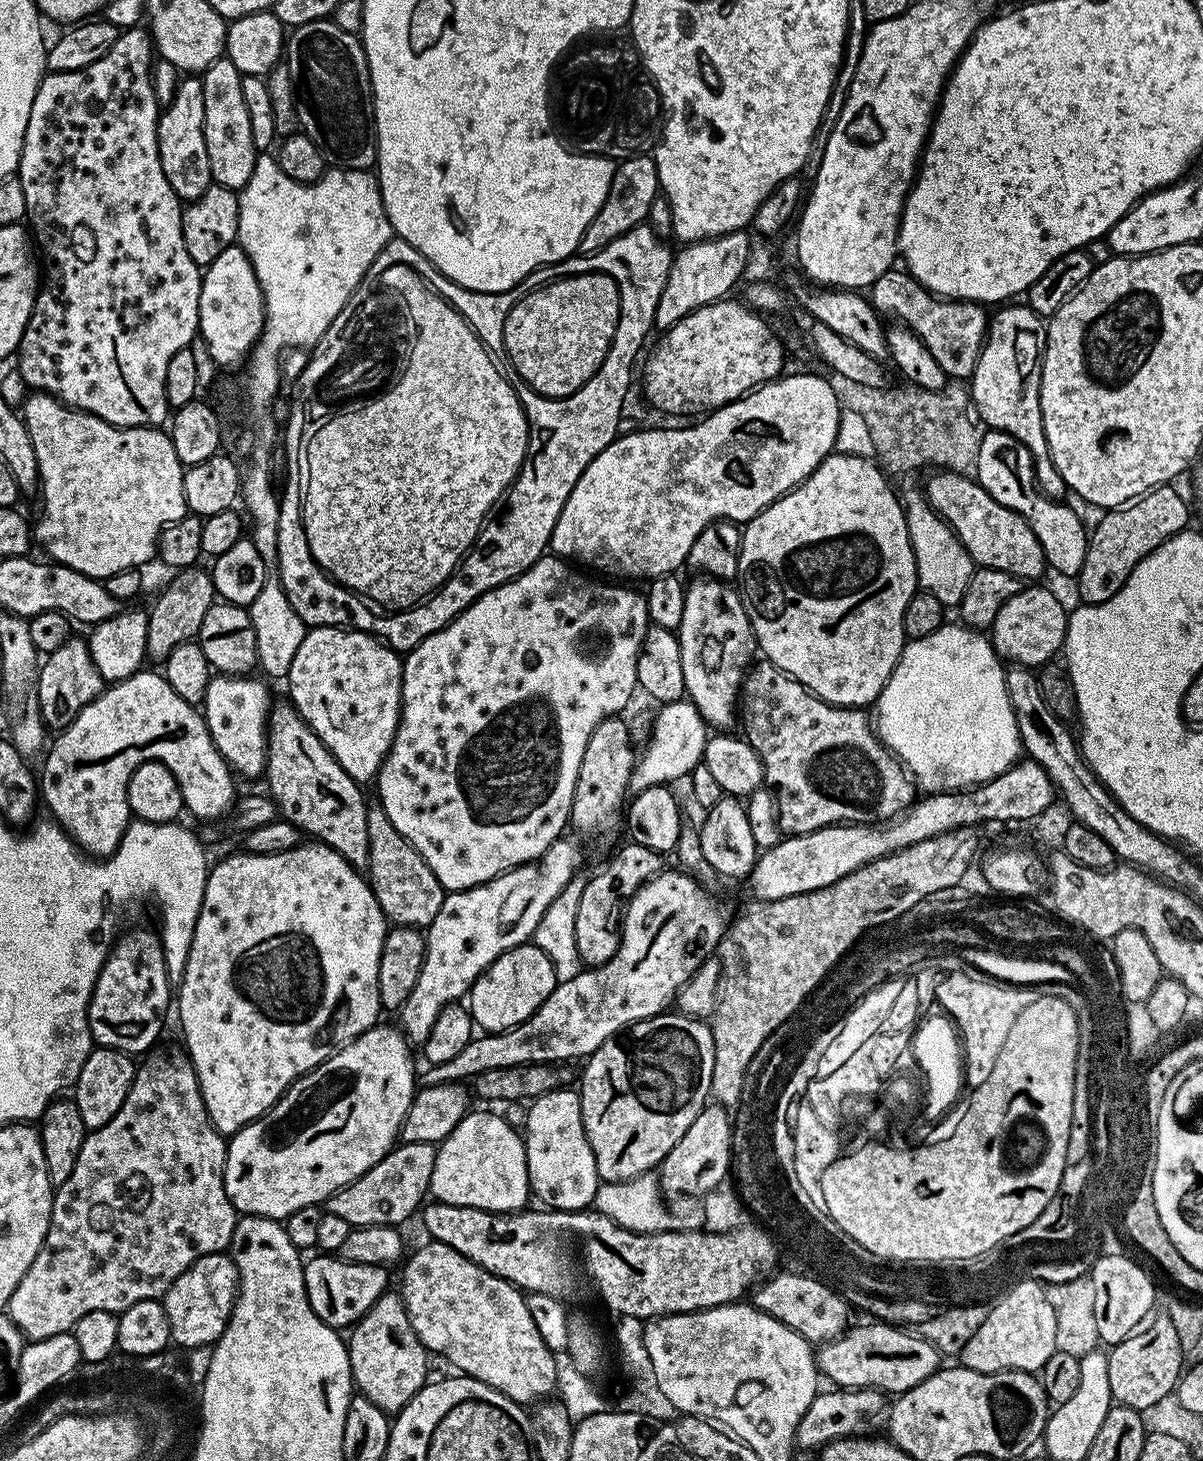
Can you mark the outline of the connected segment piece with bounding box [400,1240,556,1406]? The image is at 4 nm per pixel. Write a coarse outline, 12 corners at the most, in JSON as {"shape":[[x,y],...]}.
{"shape":[[433,1240],[400,1290],[424,1348],[521,1406],[556,1389],[523,1291]]}

